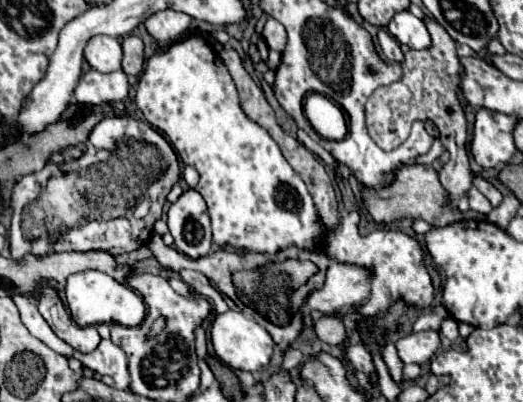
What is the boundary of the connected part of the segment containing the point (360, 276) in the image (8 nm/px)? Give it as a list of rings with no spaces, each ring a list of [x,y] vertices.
[[[331,263],[325,285],[307,295],[305,307],[331,313],[341,307],[355,307],[369,295],[369,273],[363,267]]]

